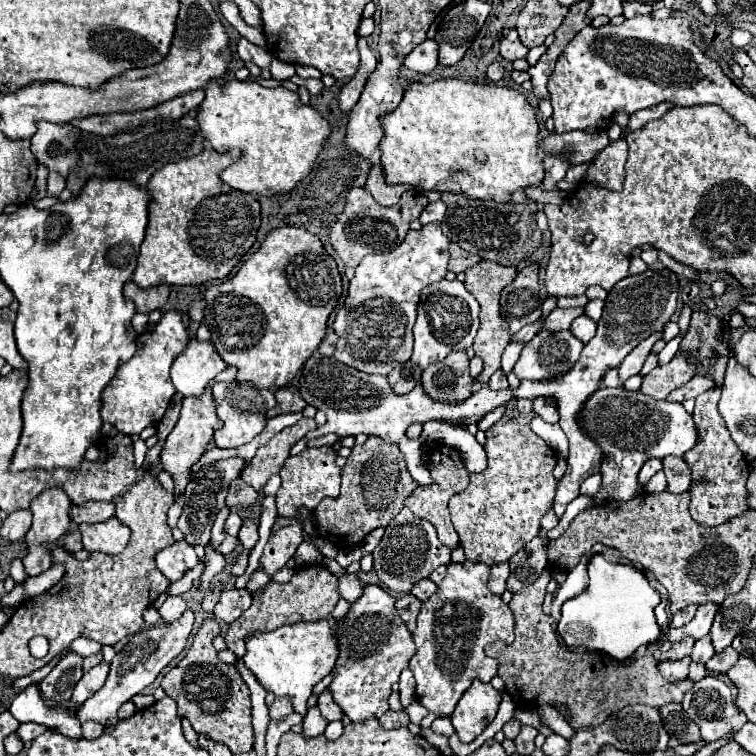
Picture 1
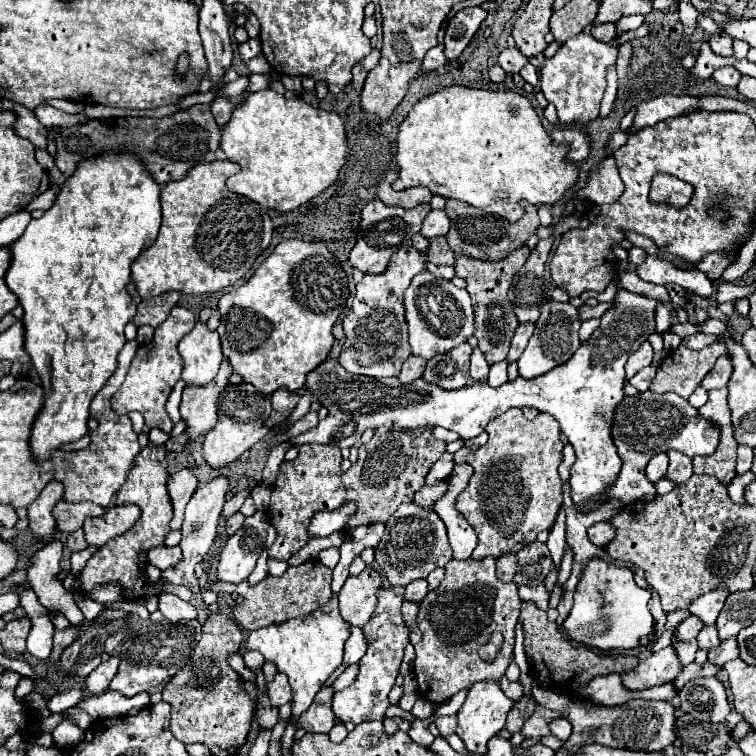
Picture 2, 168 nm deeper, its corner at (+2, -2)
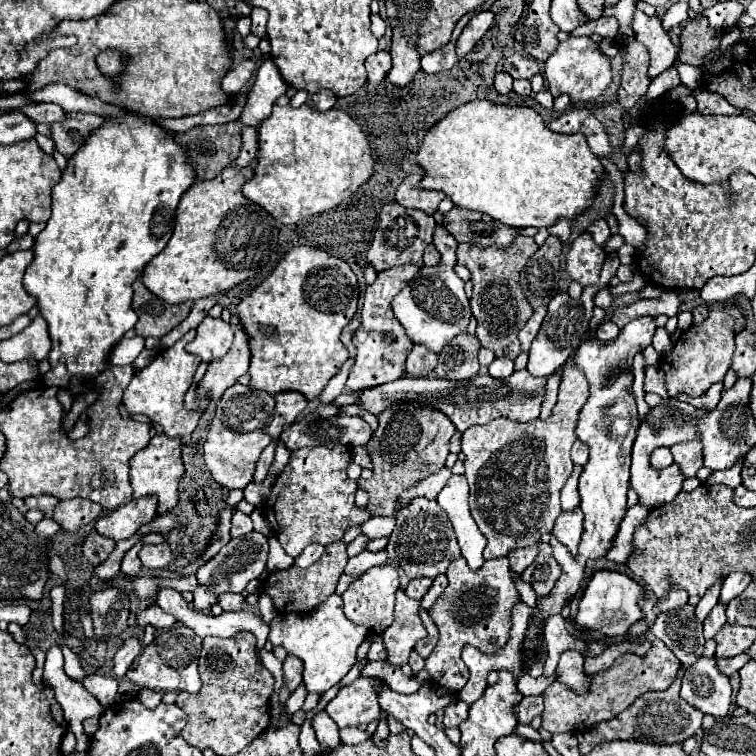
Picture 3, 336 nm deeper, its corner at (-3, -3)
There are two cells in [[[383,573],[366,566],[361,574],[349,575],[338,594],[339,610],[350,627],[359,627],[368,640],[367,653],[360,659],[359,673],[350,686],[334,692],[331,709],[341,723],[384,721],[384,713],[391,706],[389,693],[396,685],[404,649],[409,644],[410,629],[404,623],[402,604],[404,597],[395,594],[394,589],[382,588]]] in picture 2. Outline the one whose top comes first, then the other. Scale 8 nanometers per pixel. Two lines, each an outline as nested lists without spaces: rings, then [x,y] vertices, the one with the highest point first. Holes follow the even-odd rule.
[[[366,566],[361,574],[349,575],[338,594],[339,610],[350,627],[368,624],[377,606],[377,593],[382,586],[383,573]]]
[[[381,588],[377,593],[377,606],[370,617],[368,624],[362,627],[368,640],[367,653],[360,659],[359,673],[350,686],[334,692],[331,699],[331,709],[334,717],[341,723],[353,722],[358,725],[362,722],[384,721],[384,713],[391,706],[389,693],[396,685],[400,663],[404,658],[404,649],[409,644],[410,629],[404,623],[402,604],[404,597],[395,594],[394,589]]]

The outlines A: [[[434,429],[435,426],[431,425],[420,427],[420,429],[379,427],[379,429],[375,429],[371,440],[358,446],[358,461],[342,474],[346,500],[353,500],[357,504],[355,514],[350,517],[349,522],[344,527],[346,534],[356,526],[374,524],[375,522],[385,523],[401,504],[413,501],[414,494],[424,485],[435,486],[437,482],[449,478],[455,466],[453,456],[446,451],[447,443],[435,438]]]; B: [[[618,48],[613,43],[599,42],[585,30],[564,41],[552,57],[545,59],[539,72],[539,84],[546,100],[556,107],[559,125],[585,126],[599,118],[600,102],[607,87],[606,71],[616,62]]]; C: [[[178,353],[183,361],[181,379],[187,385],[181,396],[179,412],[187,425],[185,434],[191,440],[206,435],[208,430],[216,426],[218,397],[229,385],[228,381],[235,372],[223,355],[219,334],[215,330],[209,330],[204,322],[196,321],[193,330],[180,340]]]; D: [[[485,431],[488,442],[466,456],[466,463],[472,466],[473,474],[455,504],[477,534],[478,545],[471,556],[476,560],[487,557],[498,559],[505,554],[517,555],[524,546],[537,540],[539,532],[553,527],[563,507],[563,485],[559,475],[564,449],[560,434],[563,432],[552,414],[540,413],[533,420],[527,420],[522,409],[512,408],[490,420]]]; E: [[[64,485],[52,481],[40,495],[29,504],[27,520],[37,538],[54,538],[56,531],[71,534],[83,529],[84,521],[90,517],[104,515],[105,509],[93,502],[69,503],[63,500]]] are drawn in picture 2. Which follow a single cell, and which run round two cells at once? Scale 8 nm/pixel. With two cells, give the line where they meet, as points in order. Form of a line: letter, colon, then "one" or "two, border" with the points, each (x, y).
A: two, border (446, 452), (440, 456), (425, 475), (425, 484)
B: one
C: two, border (224, 359), (220, 362), (217, 372), (210, 381), (201, 385), (187, 385)
D: one
E: two, border (62, 499), (51, 509), (51, 515), (57, 530)

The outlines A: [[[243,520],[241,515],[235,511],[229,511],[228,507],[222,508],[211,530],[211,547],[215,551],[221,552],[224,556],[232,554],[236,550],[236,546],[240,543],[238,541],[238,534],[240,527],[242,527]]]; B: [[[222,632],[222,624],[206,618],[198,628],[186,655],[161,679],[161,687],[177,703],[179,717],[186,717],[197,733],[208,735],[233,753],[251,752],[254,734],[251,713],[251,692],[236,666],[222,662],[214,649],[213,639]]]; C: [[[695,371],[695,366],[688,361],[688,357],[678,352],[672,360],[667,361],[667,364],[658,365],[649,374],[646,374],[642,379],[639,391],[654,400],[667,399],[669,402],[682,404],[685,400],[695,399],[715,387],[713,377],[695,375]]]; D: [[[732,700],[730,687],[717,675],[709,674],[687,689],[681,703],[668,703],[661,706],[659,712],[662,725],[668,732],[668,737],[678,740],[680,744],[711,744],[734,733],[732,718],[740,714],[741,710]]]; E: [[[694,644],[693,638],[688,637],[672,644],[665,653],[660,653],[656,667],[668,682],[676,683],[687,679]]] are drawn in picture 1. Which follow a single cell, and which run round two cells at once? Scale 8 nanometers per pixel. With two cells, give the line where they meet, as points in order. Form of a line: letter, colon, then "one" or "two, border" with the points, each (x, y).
A: two, border (229, 511), (224, 521), (223, 529), (228, 534), (236, 537)
B: one
C: two, border (695, 375), (680, 387), (674, 389), (667, 398)
D: two, border (681, 703), (683, 712), (698, 727), (700, 742)
E: two, border (690, 657), (674, 660), (658, 661)

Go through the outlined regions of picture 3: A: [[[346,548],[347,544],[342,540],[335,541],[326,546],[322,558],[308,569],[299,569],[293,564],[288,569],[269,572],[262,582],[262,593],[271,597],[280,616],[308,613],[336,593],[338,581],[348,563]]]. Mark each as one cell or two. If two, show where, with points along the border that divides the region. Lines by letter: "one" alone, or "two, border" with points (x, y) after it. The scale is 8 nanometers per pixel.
A: one

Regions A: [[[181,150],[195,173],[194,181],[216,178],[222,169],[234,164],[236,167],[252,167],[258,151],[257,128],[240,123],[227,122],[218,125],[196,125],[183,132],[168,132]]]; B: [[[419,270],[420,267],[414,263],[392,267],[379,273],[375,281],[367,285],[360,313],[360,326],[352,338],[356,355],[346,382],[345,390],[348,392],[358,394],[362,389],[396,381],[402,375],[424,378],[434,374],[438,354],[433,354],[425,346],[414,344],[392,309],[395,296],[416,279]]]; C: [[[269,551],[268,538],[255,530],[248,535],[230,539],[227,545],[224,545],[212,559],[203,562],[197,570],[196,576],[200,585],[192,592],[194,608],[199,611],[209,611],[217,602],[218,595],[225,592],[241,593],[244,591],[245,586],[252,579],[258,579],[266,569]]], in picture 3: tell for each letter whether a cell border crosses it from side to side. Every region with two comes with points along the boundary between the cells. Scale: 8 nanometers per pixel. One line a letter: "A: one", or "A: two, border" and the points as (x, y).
A: two, border (242, 123), (240, 126), (240, 148), (234, 163)
B: two, border (414, 344), (405, 360), (406, 374)
C: one

